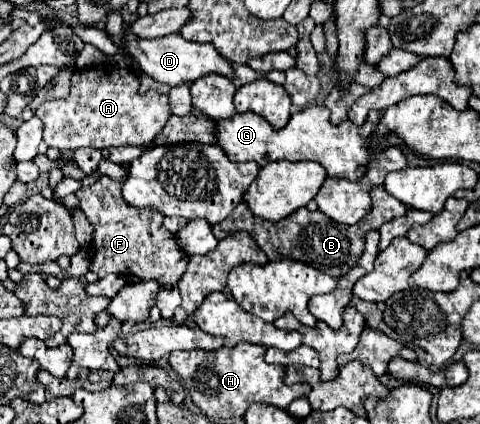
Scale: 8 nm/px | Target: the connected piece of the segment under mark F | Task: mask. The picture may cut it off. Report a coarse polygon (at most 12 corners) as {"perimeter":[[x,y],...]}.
{"perimeter":[[101,177],[77,193],[93,225],[91,271],[137,275],[181,305],[189,257],[163,215],[133,209]]}

